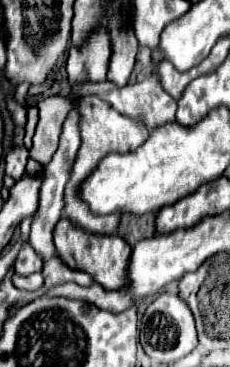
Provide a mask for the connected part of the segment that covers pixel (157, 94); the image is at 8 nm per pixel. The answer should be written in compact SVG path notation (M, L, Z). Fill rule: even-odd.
M150 78L150 80L142 80L138 84L132 84L132 86L124 86L124 88L118 88L116 84L104 80L104 82L84 82L84 84L78 84L74 88L74 94L76 96L88 96L88 94L96 94L100 98L104 98L114 110L118 110L120 114L132 118L132 120L138 120L142 122L148 132L158 128L158 126L164 126L168 122L174 120L174 114L176 114L176 100L172 96L168 96L164 92L164 88L160 86L160 82L156 78Z

